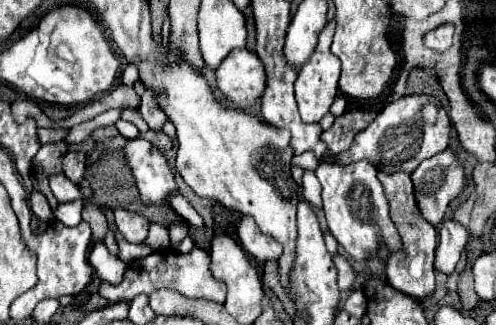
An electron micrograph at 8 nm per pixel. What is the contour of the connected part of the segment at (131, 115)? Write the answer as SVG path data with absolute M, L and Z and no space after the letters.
M128 108L128 110L124 110L122 112L122 118L124 120L128 120L128 122L132 122L138 130L140 130L140 134L146 134L146 122L142 120L142 116L140 116L140 112L138 110L134 110L134 108Z

